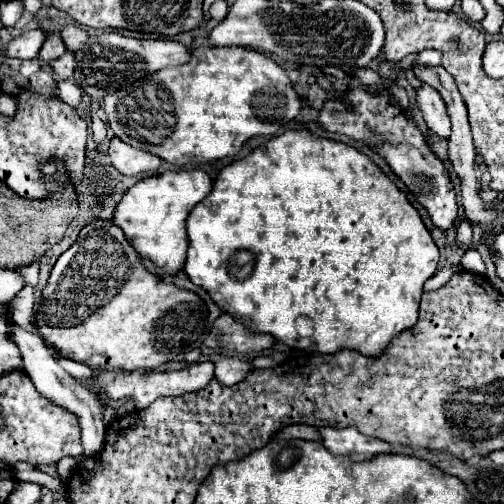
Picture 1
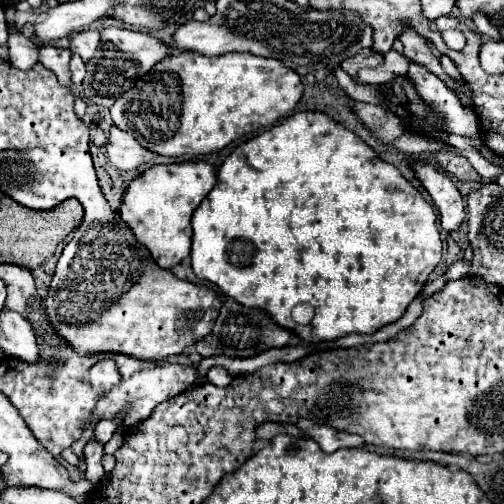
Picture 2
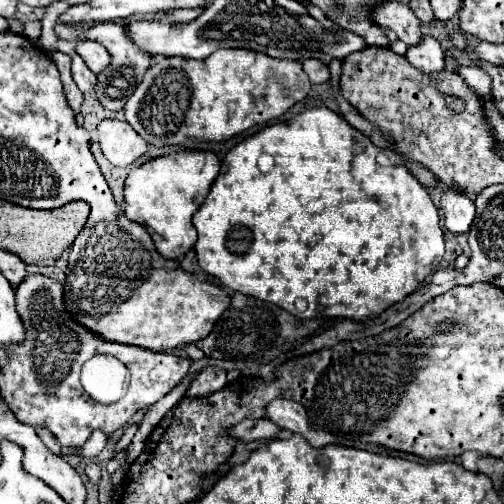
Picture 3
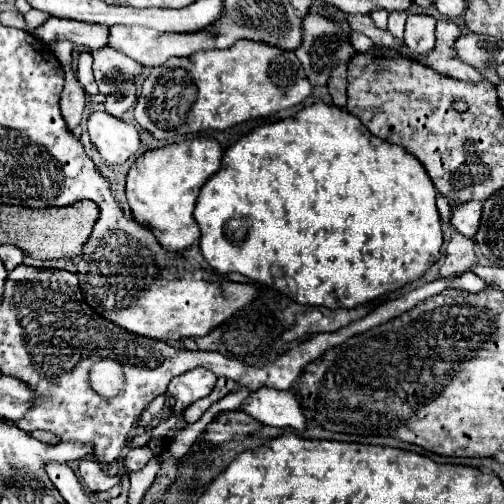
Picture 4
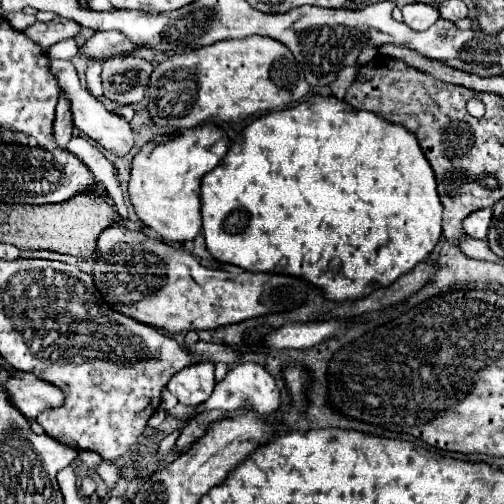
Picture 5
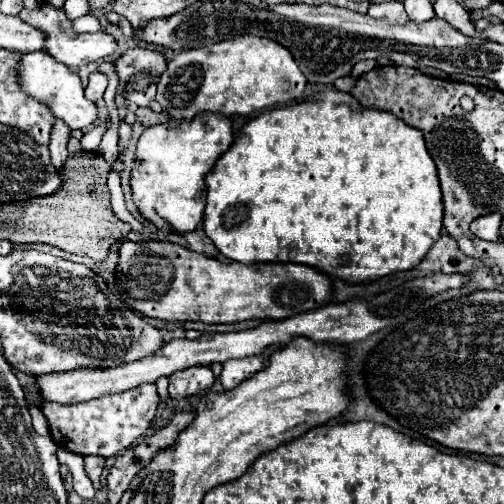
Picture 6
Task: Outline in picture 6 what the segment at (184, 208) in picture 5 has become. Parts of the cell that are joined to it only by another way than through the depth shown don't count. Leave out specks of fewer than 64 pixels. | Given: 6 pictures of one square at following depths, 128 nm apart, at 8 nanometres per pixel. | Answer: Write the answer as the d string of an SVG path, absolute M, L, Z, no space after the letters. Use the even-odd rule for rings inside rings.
M200 112L192 120L168 120L150 126L138 140L136 160L132 166L132 194L140 214L154 226L172 228L174 232L196 230L204 216L206 184L204 176L214 160L224 154L234 140L228 116Z

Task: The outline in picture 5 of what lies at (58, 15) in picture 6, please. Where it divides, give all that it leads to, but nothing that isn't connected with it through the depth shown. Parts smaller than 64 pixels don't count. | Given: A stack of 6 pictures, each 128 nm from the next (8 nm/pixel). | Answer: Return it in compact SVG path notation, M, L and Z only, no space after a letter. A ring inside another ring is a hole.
M16 12L16 14L8 16L8 22L14 28L26 28L26 26L30 26L30 24L36 22L36 16L30 16L30 14L24 14L24 12ZM110 30L110 32L94 32L90 40L86 40L86 44L78 48L78 54L90 62L96 62L96 60L124 54L132 48L136 46L122 32Z

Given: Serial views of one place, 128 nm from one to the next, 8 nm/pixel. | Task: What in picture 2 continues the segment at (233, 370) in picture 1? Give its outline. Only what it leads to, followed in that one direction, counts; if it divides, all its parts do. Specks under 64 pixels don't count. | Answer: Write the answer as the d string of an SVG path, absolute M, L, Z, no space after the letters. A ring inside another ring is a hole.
M214 366L214 368L208 370L206 380L212 382L212 384L216 384L216 386L228 386L230 380L232 380L232 376L222 366Z

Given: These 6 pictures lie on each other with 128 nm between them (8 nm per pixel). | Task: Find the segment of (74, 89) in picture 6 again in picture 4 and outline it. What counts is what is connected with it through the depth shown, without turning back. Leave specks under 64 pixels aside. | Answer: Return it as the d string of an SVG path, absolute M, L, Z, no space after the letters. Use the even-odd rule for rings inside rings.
M56 41L54 45L54 55L58 58L60 66L70 66L72 64L72 42ZM90 112L88 134L100 156L110 164L124 164L140 146L136 128L108 112Z

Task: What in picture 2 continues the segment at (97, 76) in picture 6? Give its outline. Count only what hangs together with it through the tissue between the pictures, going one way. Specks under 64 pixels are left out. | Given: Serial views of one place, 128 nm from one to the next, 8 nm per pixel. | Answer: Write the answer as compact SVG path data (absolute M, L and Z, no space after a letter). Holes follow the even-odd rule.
M72 56L72 60L70 60L70 72L72 72L72 82L76 86L82 84L82 80L86 76L86 64L80 60L80 56Z

